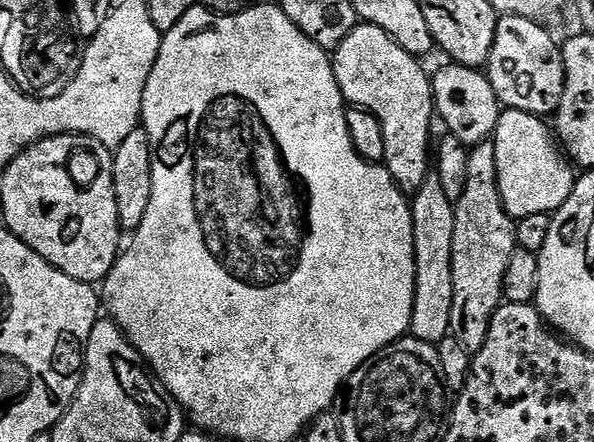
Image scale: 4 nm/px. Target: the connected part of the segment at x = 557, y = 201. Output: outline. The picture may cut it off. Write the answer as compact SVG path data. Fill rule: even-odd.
M503 109L492 136L496 152L497 182L502 203L514 219L552 214L559 210L574 191L576 173L557 144L551 127L539 115Z

